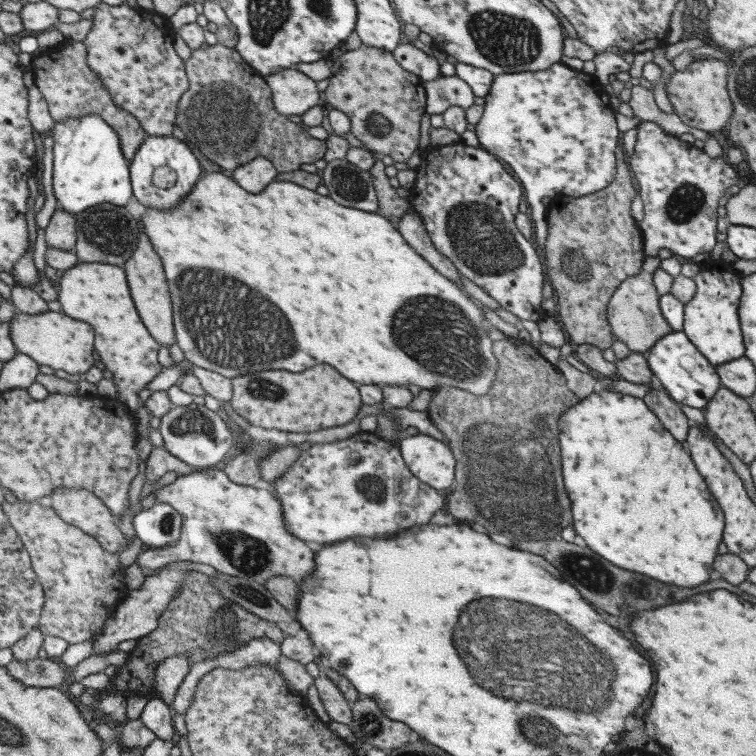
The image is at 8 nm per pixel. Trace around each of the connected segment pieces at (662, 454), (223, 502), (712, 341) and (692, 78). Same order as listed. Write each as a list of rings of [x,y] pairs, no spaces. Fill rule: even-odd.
[[[615,391],[594,392],[557,418],[565,492],[571,500],[573,528],[589,550],[617,568],[645,574],[653,580],[693,588],[707,582],[711,562],[721,542],[723,516],[695,470],[690,454],[675,441],[643,400]]]
[[[212,467],[177,476],[173,483],[157,491],[155,500],[155,503],[170,504],[169,506],[181,516],[180,535],[173,547],[143,548],[135,560],[142,570],[147,568],[154,571],[167,563],[189,560],[212,566],[220,574],[235,576],[241,580],[244,578],[263,585],[272,576],[287,576],[297,582],[309,576],[315,568],[313,552],[307,543],[297,539],[283,526],[280,502],[265,489],[231,482],[222,470]]]
[[[719,258],[699,265],[697,273],[691,278],[696,289],[694,295],[684,304],[680,331],[712,367],[741,358],[745,354],[737,316],[738,302],[742,293],[740,277],[741,274],[730,263]]]
[[[711,57],[695,58],[683,71],[674,70],[665,83],[665,92],[673,113],[683,124],[707,133],[721,130],[728,124],[733,105],[726,89],[727,71],[726,63]]]

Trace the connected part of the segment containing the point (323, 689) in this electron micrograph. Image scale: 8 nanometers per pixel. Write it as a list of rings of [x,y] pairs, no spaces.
[[[326,676],[315,677],[312,684],[314,684],[329,718],[333,722],[349,725],[352,719],[352,710],[338,686],[335,686],[335,683]]]

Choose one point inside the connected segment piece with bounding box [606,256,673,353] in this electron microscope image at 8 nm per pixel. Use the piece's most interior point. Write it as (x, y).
(633, 313)

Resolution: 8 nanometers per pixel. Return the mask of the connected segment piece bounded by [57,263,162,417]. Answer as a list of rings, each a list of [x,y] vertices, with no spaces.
[[[76,263],[64,270],[58,284],[57,300],[61,312],[93,326],[93,348],[112,375],[112,382],[118,393],[116,400],[136,417],[139,402],[137,393],[145,389],[145,386],[147,388],[148,383],[160,373],[162,366],[156,357],[160,344],[149,336],[149,332],[141,324],[129,298],[123,270],[119,266],[105,263]]]

